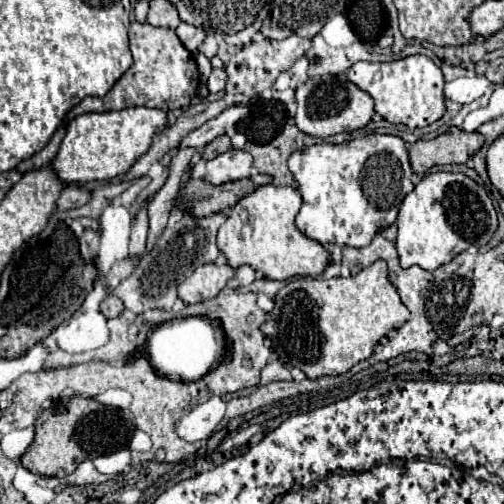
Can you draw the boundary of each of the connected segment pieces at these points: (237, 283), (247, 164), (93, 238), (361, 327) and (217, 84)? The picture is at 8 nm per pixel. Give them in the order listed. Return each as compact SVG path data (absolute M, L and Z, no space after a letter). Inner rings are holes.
M243 265L243 267L239 267L237 271L235 271L235 277L227 283L227 287L231 287L231 289L237 289L237 287L243 287L243 285L251 285L253 281L255 281L255 271L249 267L249 265Z
M231 149L223 155L217 155L215 159L207 161L205 181L213 185L221 185L227 181L251 177L251 161L253 157L247 151L239 151L239 149Z
M85 229L78 239L80 255L85 261L91 261L99 249L99 233L93 229Z
M383 259L351 277L295 279L273 301L275 307L267 313L261 331L279 355L279 361L289 367L299 367L309 379L347 373L353 365L371 357L373 345L379 339L409 319L407 307L387 279L387 263Z
M213 69L213 73L209 75L207 79L207 85L209 85L209 93L219 93L219 91L225 91L225 69Z

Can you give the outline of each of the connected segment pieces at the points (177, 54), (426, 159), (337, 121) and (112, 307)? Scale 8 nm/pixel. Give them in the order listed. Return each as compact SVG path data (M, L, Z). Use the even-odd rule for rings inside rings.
M133 21L129 27L129 45L133 53L133 65L125 71L125 75L113 85L113 89L105 97L83 99L77 107L73 107L67 113L65 121L73 119L75 115L93 113L93 111L103 113L103 111L117 111L135 105L169 111L169 109L187 107L191 103L199 85L199 73L191 53L183 47L175 29L163 29L163 27L153 27L149 23Z
M455 127L455 131L447 131L437 135L431 141L415 141L409 145L411 167L417 175L425 175L433 165L453 165L465 163L473 153L485 143L481 133L467 133Z
M335 75L329 81L315 77L309 79L305 85L301 85L295 93L297 99L297 113L295 113L295 125L299 131L311 135L311 137L331 137L335 133L343 131L355 131L365 127L371 121L373 111L373 99L369 93L361 91L357 85L353 85L343 75Z
M107 295L103 301L101 301L101 313L105 315L105 317L109 317L109 319L113 319L113 317L119 317L121 313L123 313L123 301L119 299L119 297L115 297L115 295Z

